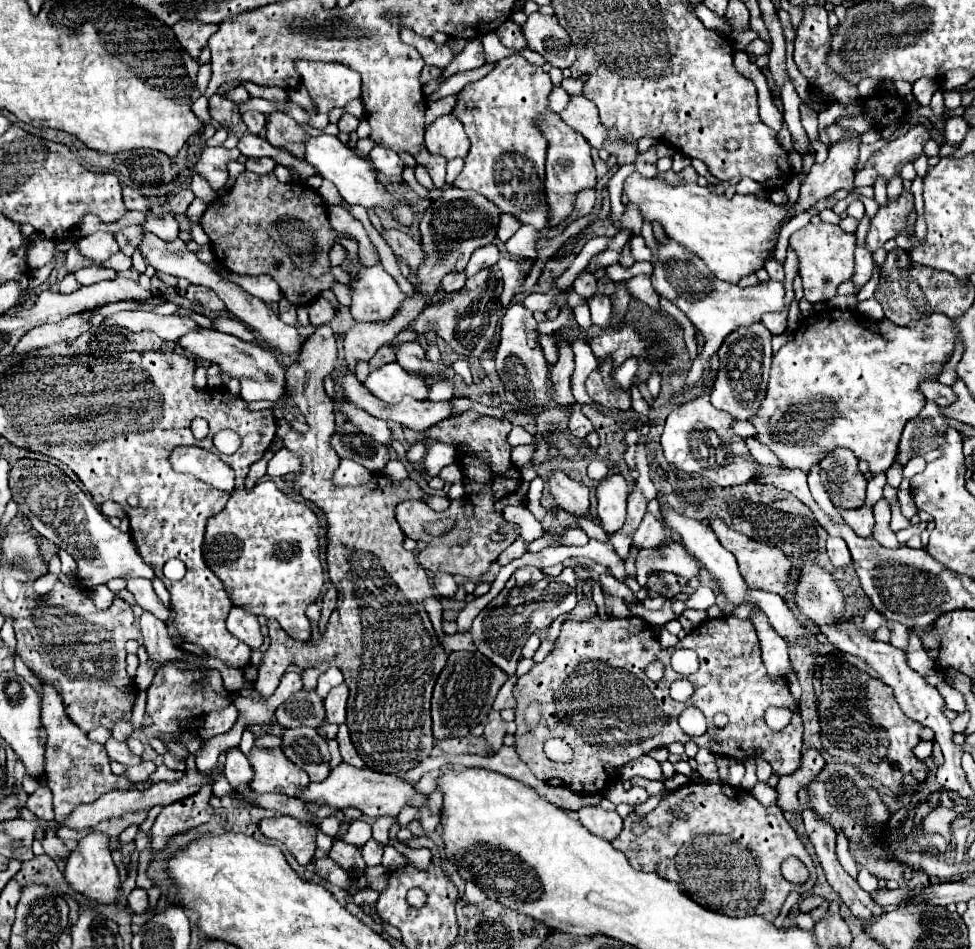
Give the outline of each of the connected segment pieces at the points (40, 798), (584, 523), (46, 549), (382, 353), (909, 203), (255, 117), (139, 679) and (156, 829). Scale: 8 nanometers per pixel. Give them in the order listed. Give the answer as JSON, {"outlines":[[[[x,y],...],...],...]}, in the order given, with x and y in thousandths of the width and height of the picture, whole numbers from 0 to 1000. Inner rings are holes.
{"outlines":[[[[42,826],[26,845],[26,851],[34,856],[40,864],[52,866],[54,864],[54,847],[52,847],[52,837],[48,826]]],[[[592,546],[592,550],[594,550],[594,554],[596,554],[606,567],[610,567],[610,569],[614,569],[614,571],[623,571],[623,569],[625,569],[625,563],[616,556],[614,550],[604,548],[604,546]]],[[[38,567],[38,575],[40,575],[42,590],[46,590],[46,596],[50,594],[50,590],[52,590],[54,586],[58,586],[58,584],[61,584],[61,577],[58,577],[54,571],[46,569],[46,567]]],[[[395,362],[387,369],[383,379],[378,381],[378,390],[385,390],[387,386],[393,386],[393,381],[403,381],[403,379],[405,379],[405,373],[403,373],[403,369],[399,369],[399,362]]],[[[926,200],[918,211],[910,211],[908,217],[902,217],[902,223],[895,228],[889,244],[889,263],[897,266],[920,247],[936,249],[938,240],[934,240],[930,234],[936,221],[938,217],[934,200]]],[[[253,116],[253,118],[249,120],[249,126],[251,126],[255,139],[262,141],[262,143],[264,143],[264,141],[270,137],[270,133],[272,133],[272,122],[270,122],[268,118],[262,118],[262,116]]],[[[155,700],[143,702],[141,712],[138,712],[138,723],[141,723],[143,727],[151,727],[151,725],[155,723],[155,719],[157,719],[157,712],[159,712],[159,706],[155,704]]],[[[212,826],[200,839],[194,839],[190,843],[179,845],[179,847],[167,849],[165,858],[161,860],[161,864],[155,872],[155,881],[157,881],[155,894],[157,894],[157,898],[165,898],[171,891],[171,885],[175,881],[192,877],[196,872],[202,872],[202,870],[214,866],[218,856],[221,856],[214,849],[216,837],[218,837],[216,826]]]]}

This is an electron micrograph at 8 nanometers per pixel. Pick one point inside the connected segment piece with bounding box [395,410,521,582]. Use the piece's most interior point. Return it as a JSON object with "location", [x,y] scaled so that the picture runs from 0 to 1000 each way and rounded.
{"location":[493,466]}

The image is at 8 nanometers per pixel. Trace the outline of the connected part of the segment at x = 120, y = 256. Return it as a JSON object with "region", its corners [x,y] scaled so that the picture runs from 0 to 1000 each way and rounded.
{"region":[[[120,266],[120,268],[116,268],[112,274],[108,274],[108,280],[124,287],[126,282],[132,282],[132,280],[134,280],[134,272],[130,272],[126,266]]]}

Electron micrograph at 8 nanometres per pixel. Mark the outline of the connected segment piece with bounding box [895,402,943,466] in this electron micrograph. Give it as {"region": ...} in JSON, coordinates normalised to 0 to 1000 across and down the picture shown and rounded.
{"region":[[[951,424],[945,436],[928,447],[924,466],[922,466],[922,476],[918,483],[922,491],[928,491],[936,478],[947,478],[947,476],[963,472],[963,443],[965,440],[967,436],[963,434],[963,428],[959,424]]]}

